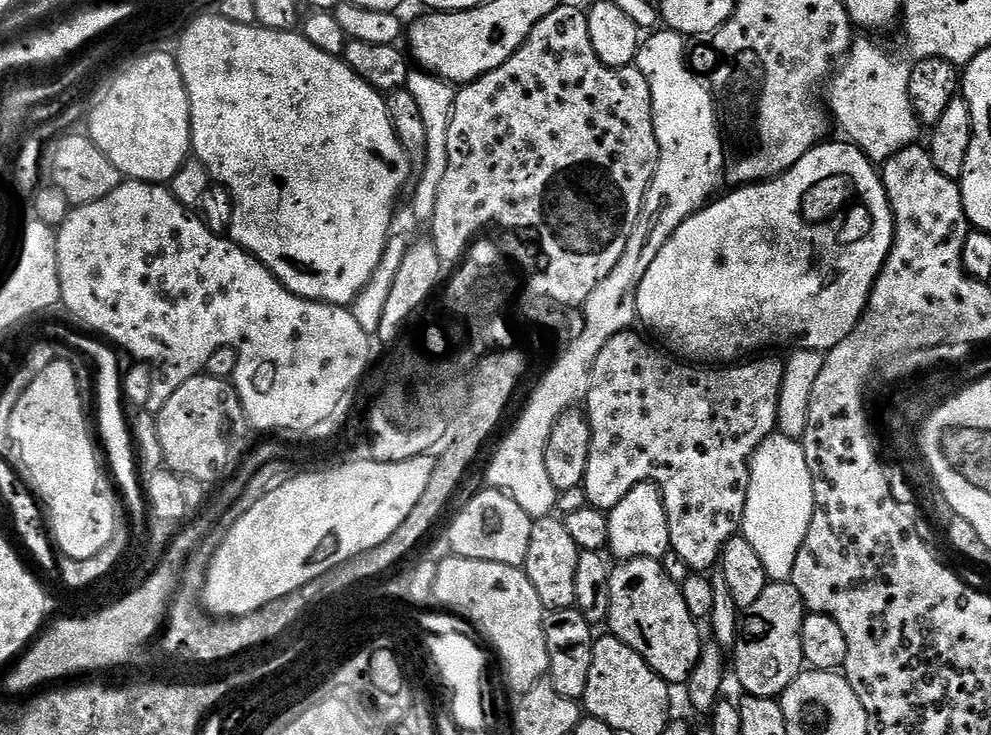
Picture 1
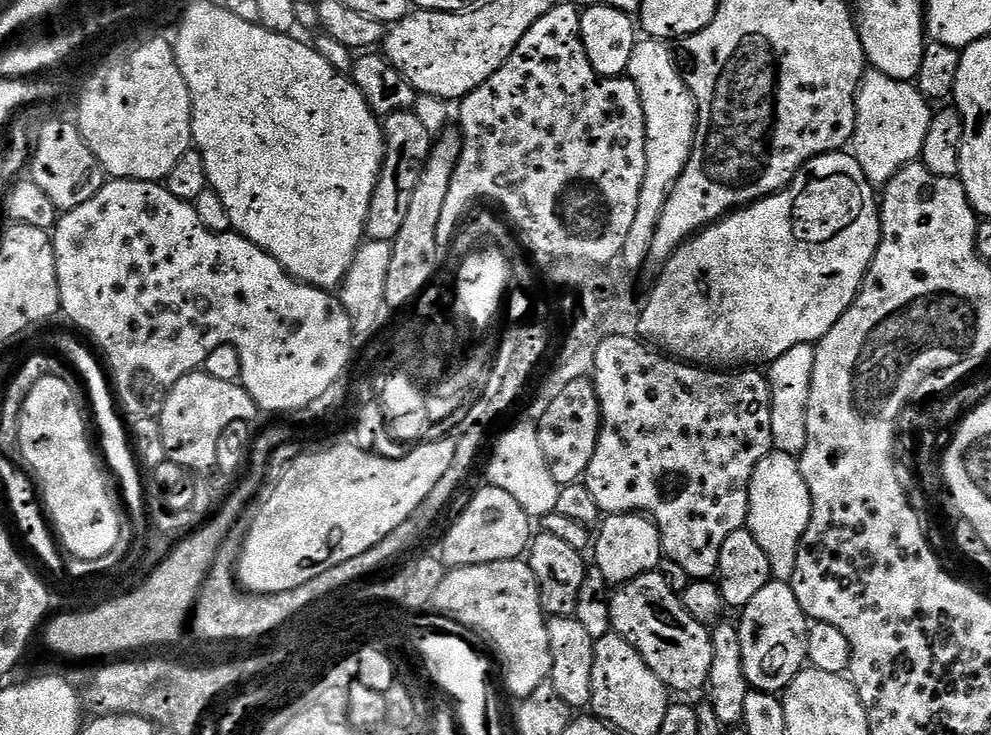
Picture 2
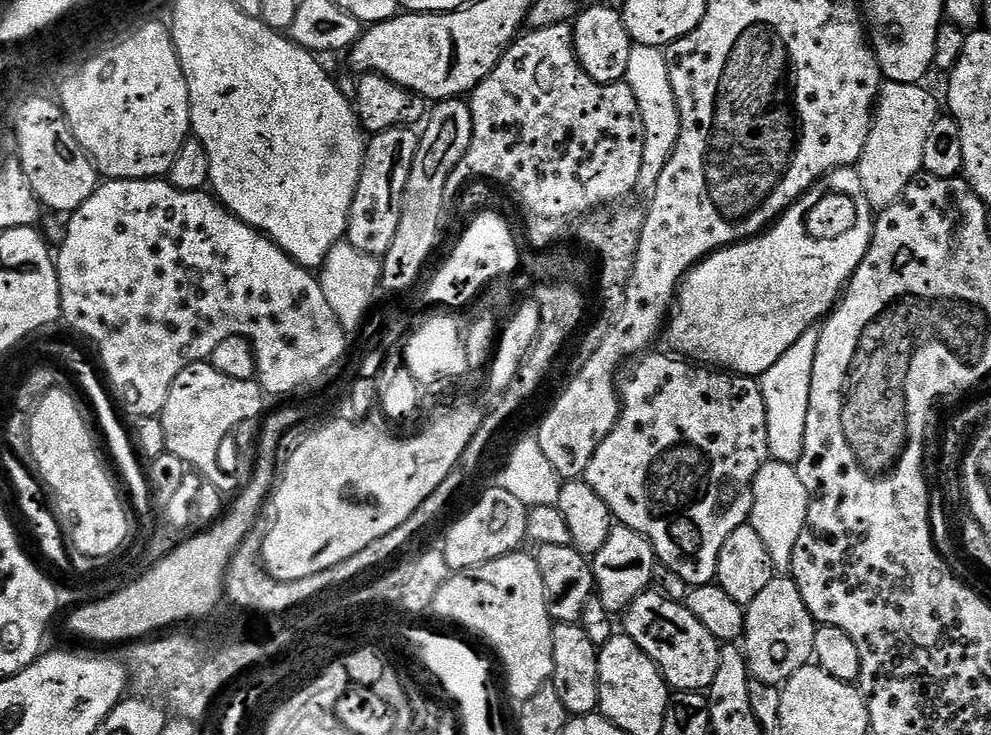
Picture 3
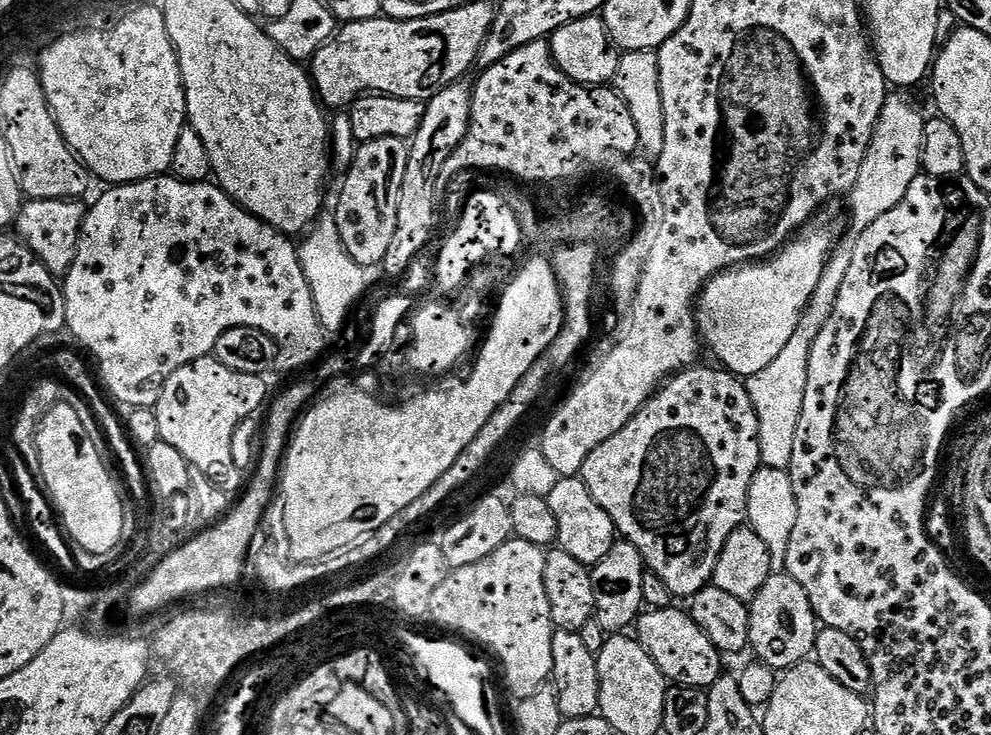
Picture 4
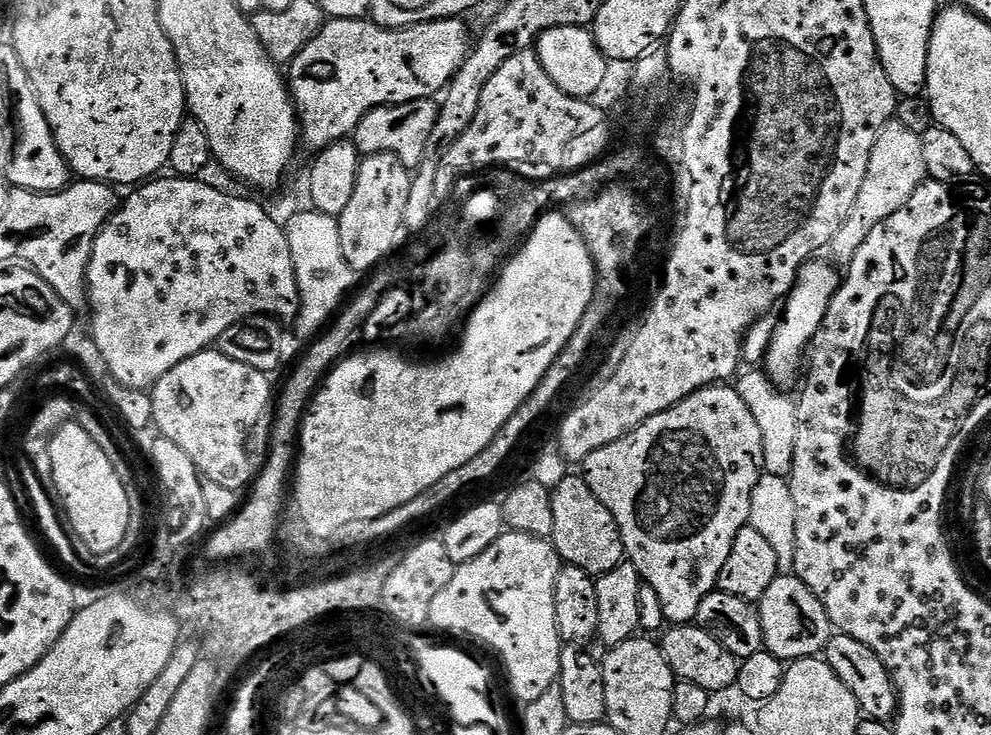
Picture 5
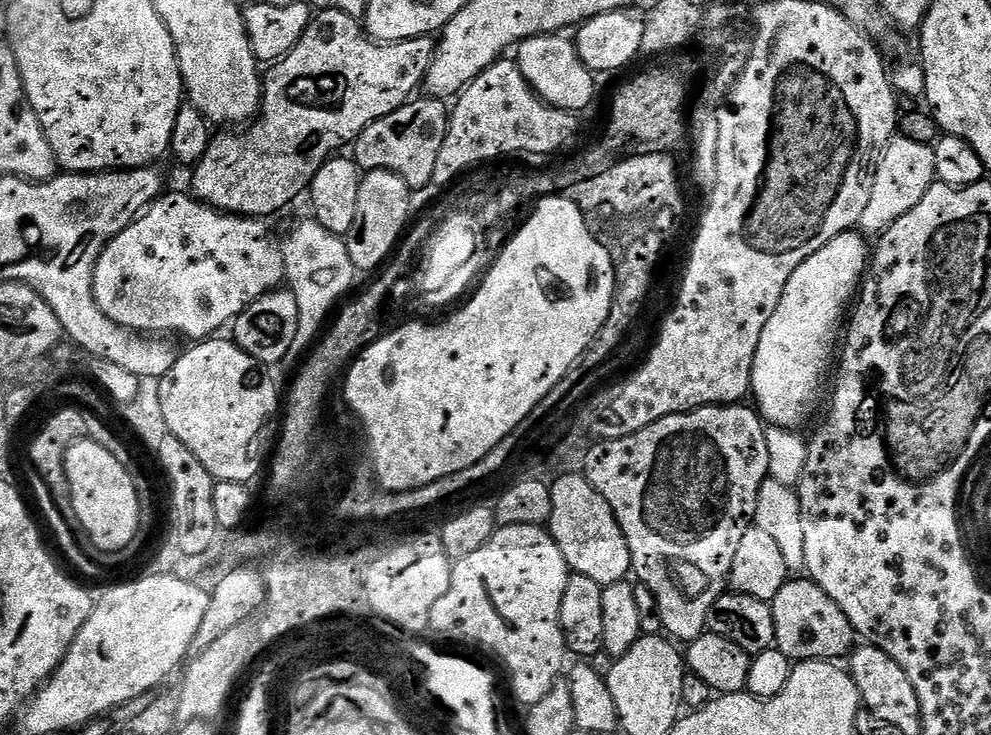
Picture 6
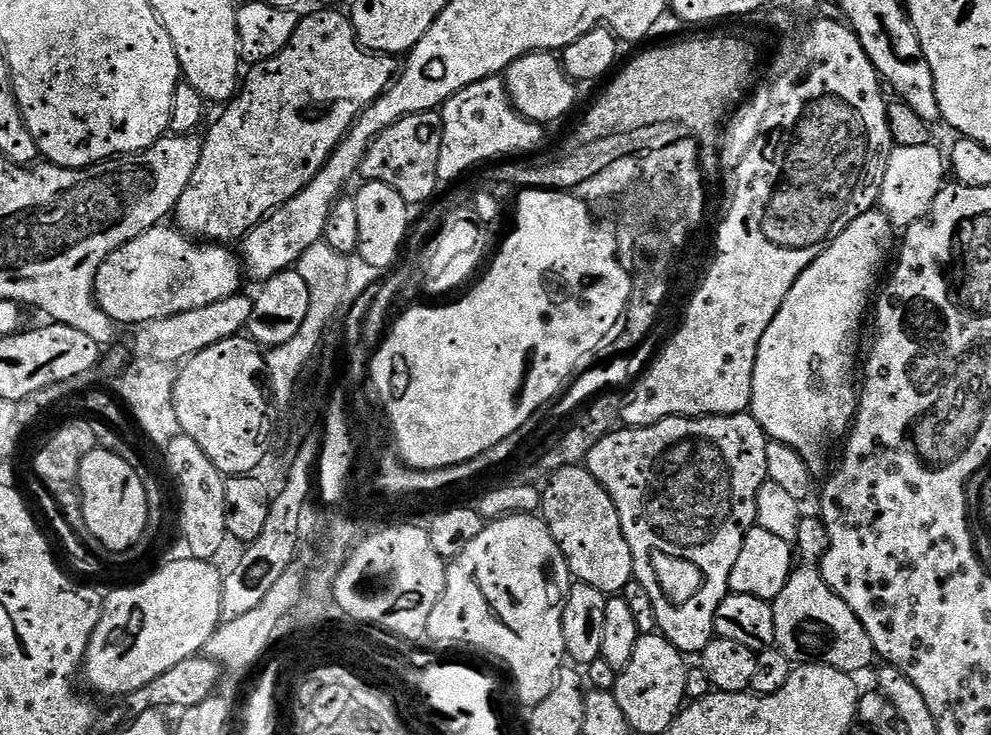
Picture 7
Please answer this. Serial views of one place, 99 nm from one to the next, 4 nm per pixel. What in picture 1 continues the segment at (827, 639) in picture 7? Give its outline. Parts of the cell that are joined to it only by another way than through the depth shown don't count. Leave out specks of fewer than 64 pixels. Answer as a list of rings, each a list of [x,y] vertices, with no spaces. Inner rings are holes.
[[[769,582],[754,606],[743,609],[740,635],[736,637],[736,676],[750,696],[779,697],[805,667],[802,654],[802,622],[806,609],[790,582]]]

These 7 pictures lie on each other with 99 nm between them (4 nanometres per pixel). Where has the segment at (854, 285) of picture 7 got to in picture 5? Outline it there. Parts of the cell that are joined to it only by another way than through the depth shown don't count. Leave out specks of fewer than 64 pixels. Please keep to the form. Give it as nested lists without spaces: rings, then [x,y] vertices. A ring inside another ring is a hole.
[[[813,258],[800,267],[796,276],[796,284],[783,301],[784,321],[777,323],[772,330],[772,341],[768,343],[766,353],[766,375],[777,386],[788,386],[796,380],[796,375],[801,375],[800,359],[805,359],[810,345],[820,335],[824,321],[831,312],[834,301],[837,299],[842,283],[841,273],[835,272],[824,258]]]

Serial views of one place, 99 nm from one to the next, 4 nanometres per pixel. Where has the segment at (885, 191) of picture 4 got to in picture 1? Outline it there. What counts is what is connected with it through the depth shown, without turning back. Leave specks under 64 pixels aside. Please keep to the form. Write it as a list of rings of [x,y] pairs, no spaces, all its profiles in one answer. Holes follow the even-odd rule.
[[[856,38],[827,85],[826,108],[831,119],[840,123],[845,137],[873,162],[886,161],[921,139],[922,125],[908,93],[909,71],[907,63],[895,60],[882,45]]]

